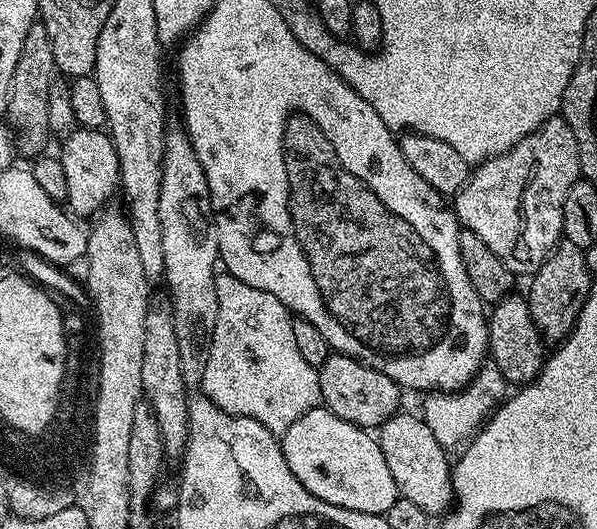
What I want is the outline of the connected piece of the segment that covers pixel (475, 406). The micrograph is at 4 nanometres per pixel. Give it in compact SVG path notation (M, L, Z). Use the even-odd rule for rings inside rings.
M483 364L478 369L477 376L461 390L427 393L423 397L426 399L422 402L420 417L426 421L428 428L432 428L432 436L436 436L436 440L440 440L442 446L461 447L487 421L488 415L507 397L507 394L508 383L500 368L493 364Z

